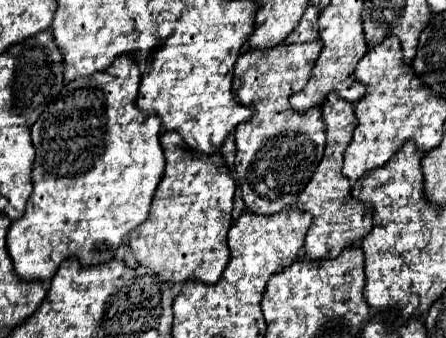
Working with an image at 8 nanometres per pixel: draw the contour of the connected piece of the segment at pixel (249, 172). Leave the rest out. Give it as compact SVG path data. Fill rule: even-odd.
M311 41L303 45L277 45L273 49L245 49L235 65L235 93L243 105L253 111L249 121L235 129L237 157L235 171L241 185L243 201L249 211L261 215L279 213L289 203L295 205L301 189L309 183L325 149L325 123L321 109L307 115L295 115L287 99L301 91L319 57L323 43ZM307 119L307 131L303 131Z

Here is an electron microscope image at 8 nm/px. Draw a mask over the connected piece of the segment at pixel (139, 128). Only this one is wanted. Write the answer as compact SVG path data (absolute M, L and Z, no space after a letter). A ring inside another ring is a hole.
M123 55L123 59L115 59L115 63L111 63L111 67L107 67L107 71L99 71L95 75L87 75L83 79L75 79L71 83L65 83L65 87L61 89L61 93L45 107L43 115L35 121L35 125L31 127L31 137L33 137L33 147L37 151L37 159L33 165L33 193L27 201L25 207L25 215L15 221L7 233L7 251L13 259L15 271L21 279L25 281L49 281L59 265L67 259L67 257L75 257L81 261L83 267L95 267L101 263L107 263L113 259L117 247L121 245L123 237L133 231L137 225L141 225L147 219L149 213L149 203L153 199L153 193L163 177L163 167L165 167L165 157L161 151L161 143L159 143L159 133L161 133L161 123L159 123L159 115L151 115L147 111L139 111L139 107L135 107L135 95L139 93L139 63L135 63L135 59L127 59L127 55Z

